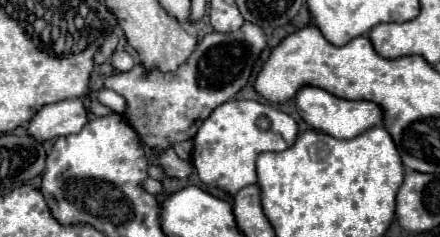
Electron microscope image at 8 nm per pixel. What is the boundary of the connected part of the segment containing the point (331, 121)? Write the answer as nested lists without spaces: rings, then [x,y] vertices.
[[[302,86],[294,96],[294,104],[296,104],[300,118],[310,128],[324,132],[324,134],[330,134],[334,138],[356,138],[358,134],[366,132],[368,128],[382,124],[382,110],[374,102],[344,100],[344,98],[338,98],[322,88],[316,88],[316,86]]]

